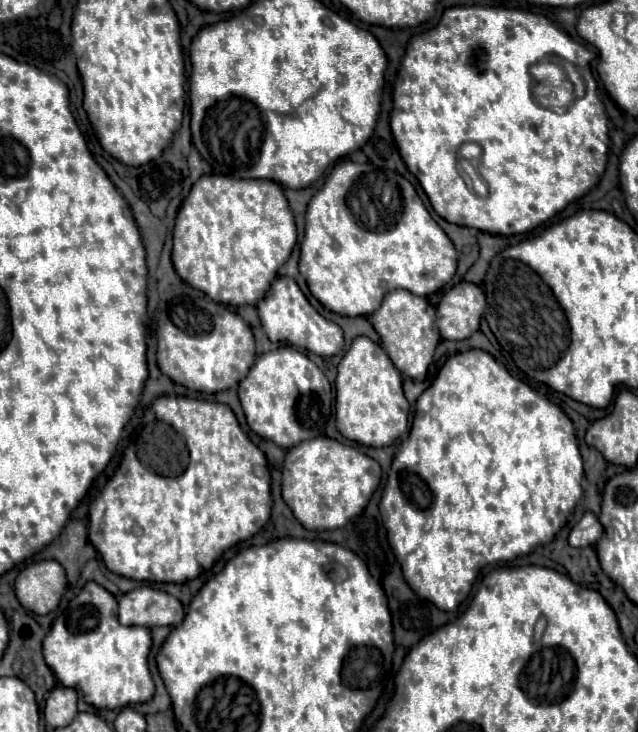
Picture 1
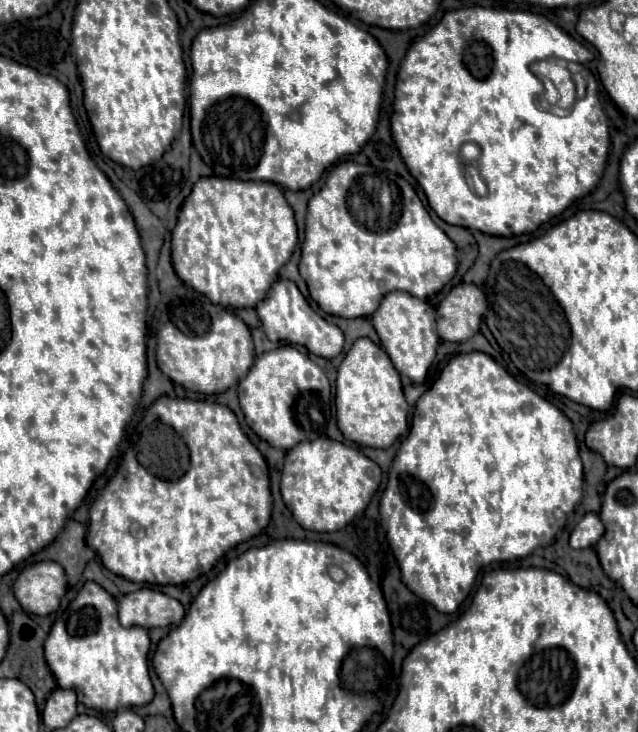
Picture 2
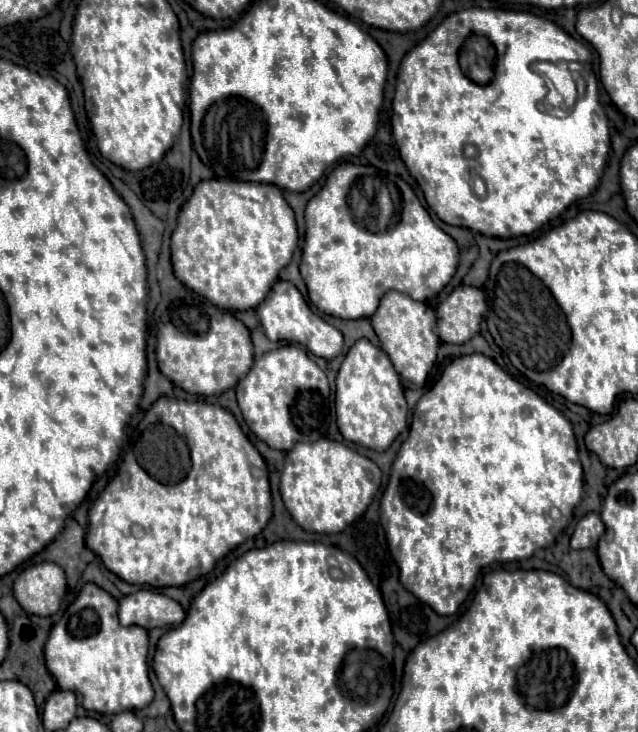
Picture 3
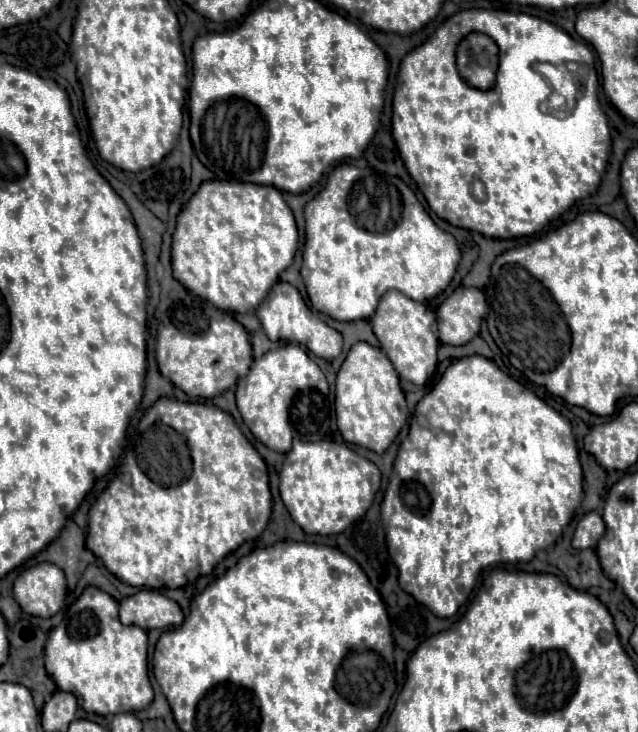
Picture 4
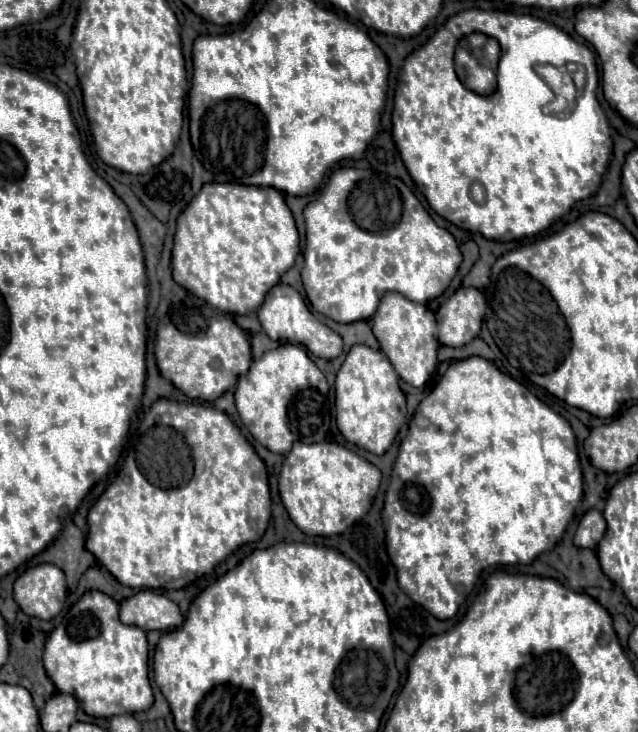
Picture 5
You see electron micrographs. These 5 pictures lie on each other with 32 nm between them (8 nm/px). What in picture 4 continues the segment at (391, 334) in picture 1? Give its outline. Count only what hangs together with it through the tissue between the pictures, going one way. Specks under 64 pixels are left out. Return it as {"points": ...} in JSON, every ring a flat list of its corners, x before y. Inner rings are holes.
{"points":[[390,290,382,296,376,314,370,318,370,324,380,342,380,348,392,360,400,378,422,386,436,368,436,350,440,346,436,336,436,314,428,306,414,302,402,292]]}

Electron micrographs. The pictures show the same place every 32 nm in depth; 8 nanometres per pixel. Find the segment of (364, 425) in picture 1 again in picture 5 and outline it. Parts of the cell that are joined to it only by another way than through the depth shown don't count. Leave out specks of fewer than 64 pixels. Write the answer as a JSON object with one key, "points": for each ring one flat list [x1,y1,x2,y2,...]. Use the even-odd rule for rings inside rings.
{"points":[[356,344,348,352,336,374,336,422,342,436,364,450,384,454,394,442,400,426,406,422,406,400,398,386,398,376,384,356,366,344]]}

